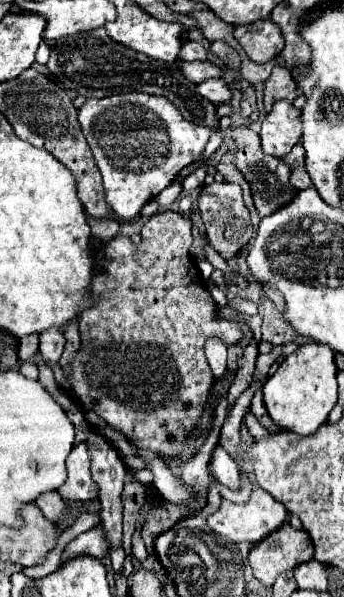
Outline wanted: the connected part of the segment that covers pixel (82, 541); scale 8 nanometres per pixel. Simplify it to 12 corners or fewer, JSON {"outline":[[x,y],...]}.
{"outline":[[103,527],[77,535],[63,561],[79,555],[101,559],[109,551]]}

